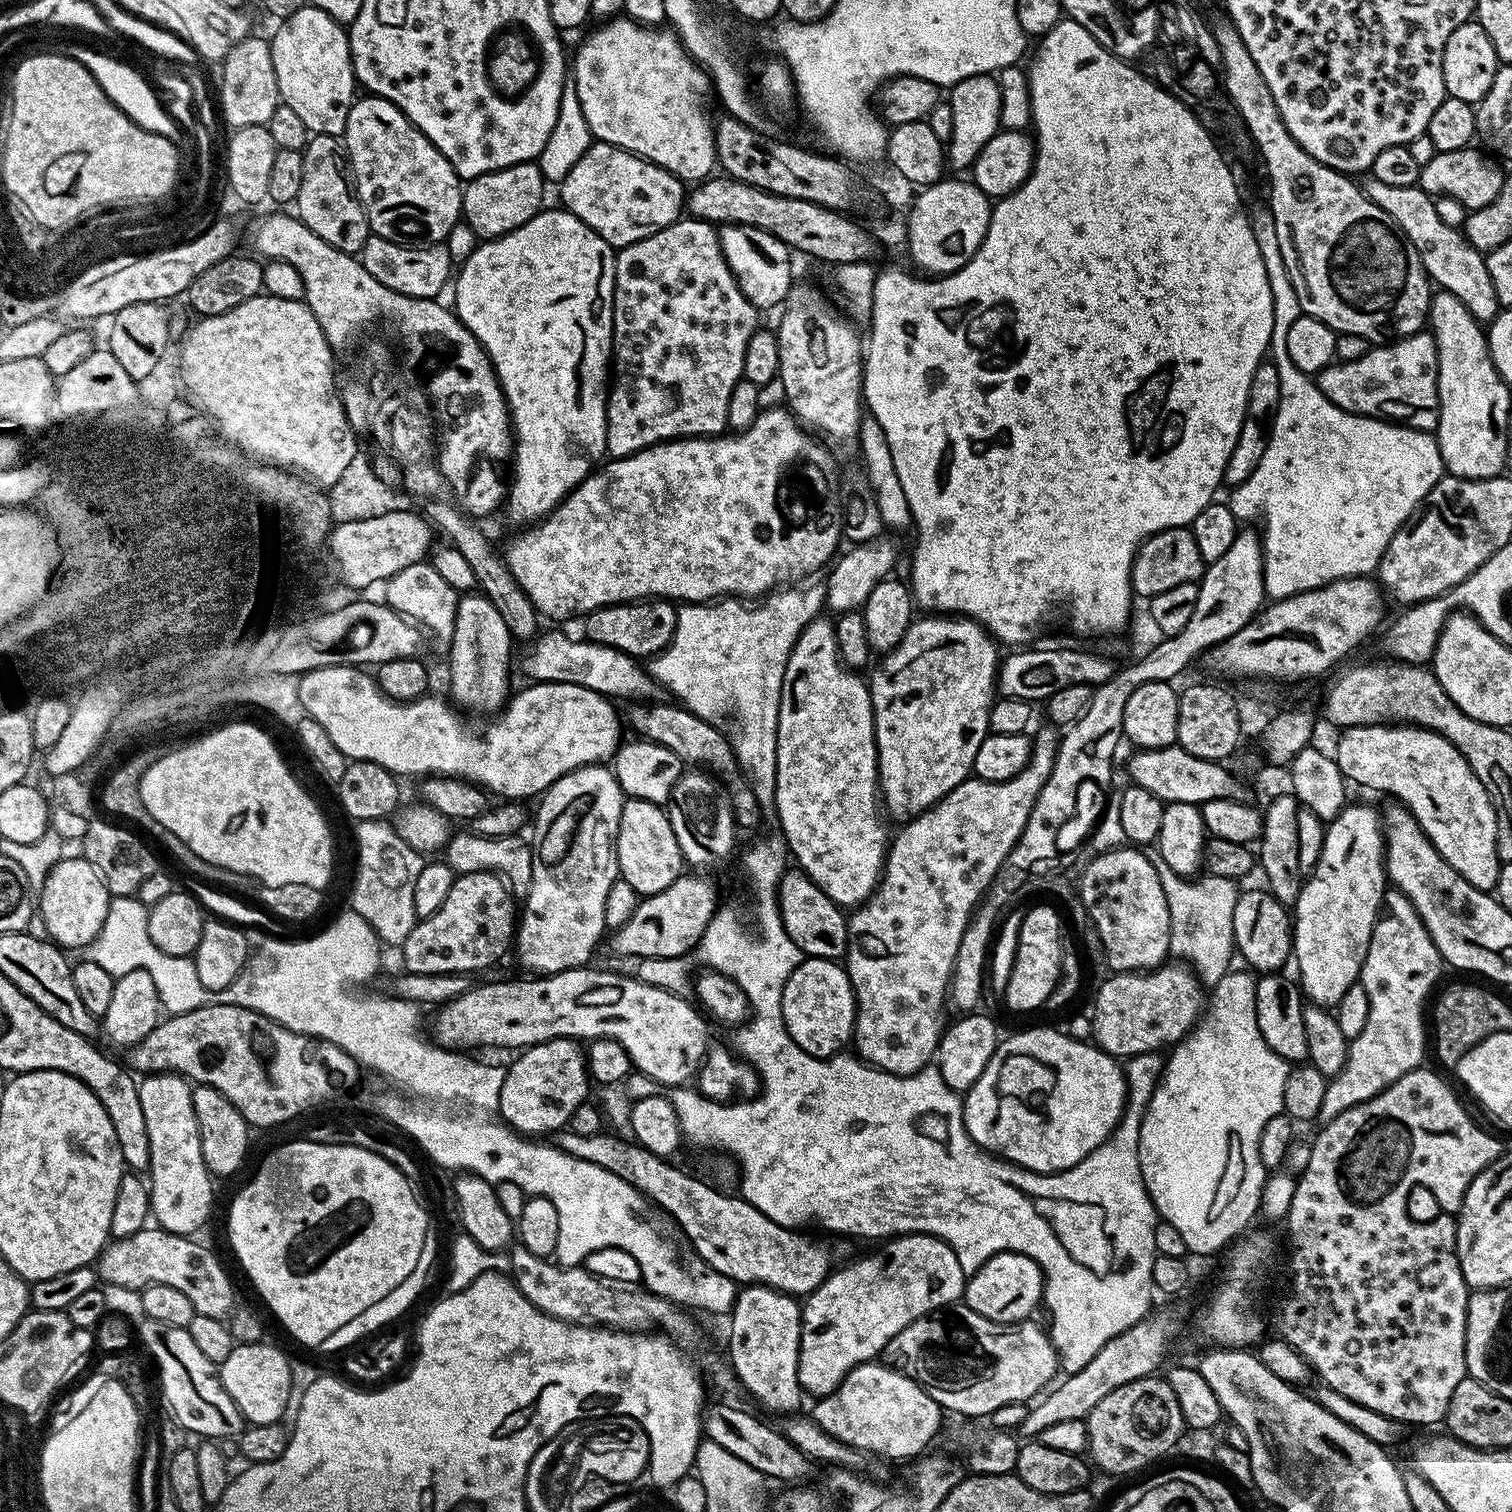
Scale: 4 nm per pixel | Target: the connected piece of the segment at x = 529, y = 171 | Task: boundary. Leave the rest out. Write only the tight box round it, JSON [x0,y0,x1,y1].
[462,163,546,241]

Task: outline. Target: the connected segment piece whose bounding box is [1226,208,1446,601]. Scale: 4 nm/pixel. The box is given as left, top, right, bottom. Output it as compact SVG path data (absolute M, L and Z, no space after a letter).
M1264 208L1257 212L1252 218L1252 229L1255 232L1255 241L1258 250L1261 251L1263 266L1266 267L1267 281L1270 283L1271 298L1274 299L1274 327L1271 331L1271 342L1269 344L1269 355L1271 363L1277 369L1278 378L1281 380L1281 400L1278 402L1277 414L1272 419L1271 429L1268 434L1268 445L1262 460L1258 462L1257 468L1250 478L1247 478L1241 485L1233 487L1230 494L1232 497L1226 500L1228 509L1236 516L1237 521L1256 520L1261 516L1264 519L1262 527L1262 543L1264 546L1264 595L1273 601L1285 600L1294 594L1302 594L1306 590L1321 588L1324 584L1329 584L1335 580L1349 580L1351 576L1368 576L1375 573L1380 567L1380 559L1394 534L1410 518L1410 514L1430 494L1430 490L1440 481L1440 477L1445 475L1446 469L1442 462L1440 447L1432 432L1423 432L1417 428L1409 428L1404 422L1389 422L1375 416L1359 416L1353 412L1342 410L1322 394L1319 383L1309 373L1298 370L1294 362L1290 359L1290 354L1286 353L1286 335L1290 326L1302 314L1300 303L1294 292L1293 284L1290 282L1288 271L1285 268L1285 260L1282 258L1281 246L1278 245L1277 231L1274 228L1273 216L1269 209Z

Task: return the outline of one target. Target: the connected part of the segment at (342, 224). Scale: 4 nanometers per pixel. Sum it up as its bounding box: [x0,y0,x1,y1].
[294,135,370,254]

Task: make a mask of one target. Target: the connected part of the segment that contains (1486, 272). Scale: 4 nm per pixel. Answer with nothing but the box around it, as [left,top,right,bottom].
[1362,178,1502,322]

